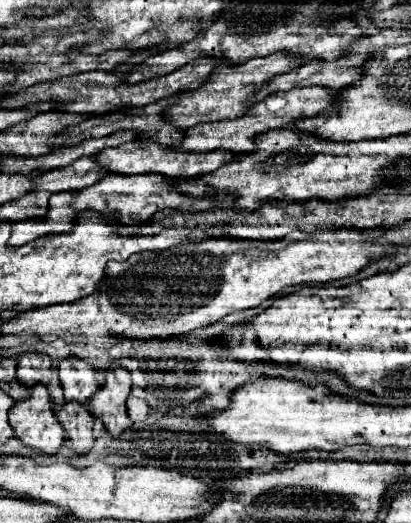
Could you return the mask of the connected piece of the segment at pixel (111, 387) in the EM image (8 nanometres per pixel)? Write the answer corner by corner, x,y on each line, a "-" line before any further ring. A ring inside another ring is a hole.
111,369
107,371
105,385
95,393
85,409
93,413
93,417
101,419
105,429
113,435
113,439
121,439
121,433
133,427
129,421
125,401
131,391
131,373
125,369

